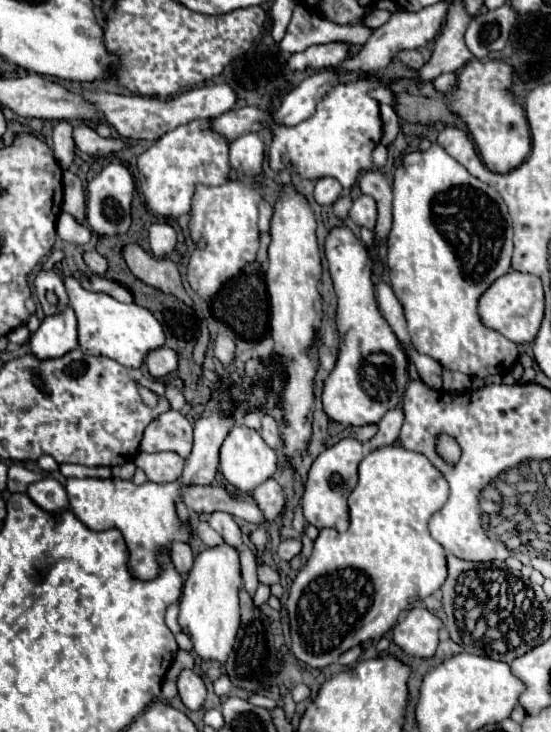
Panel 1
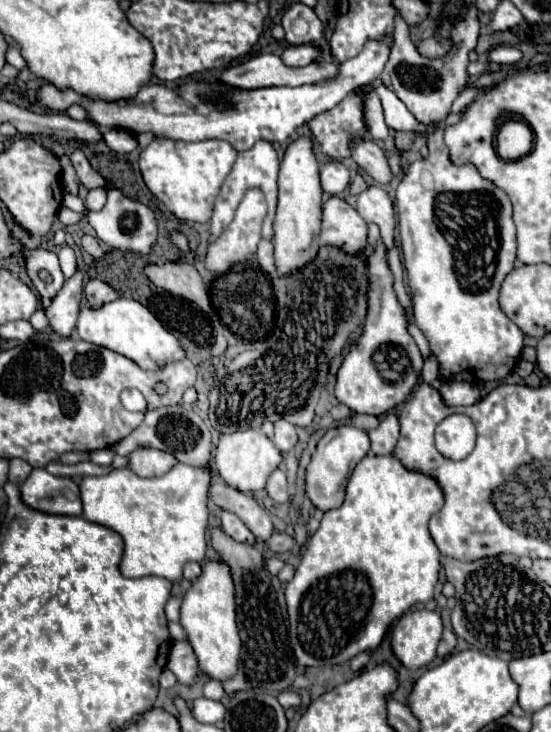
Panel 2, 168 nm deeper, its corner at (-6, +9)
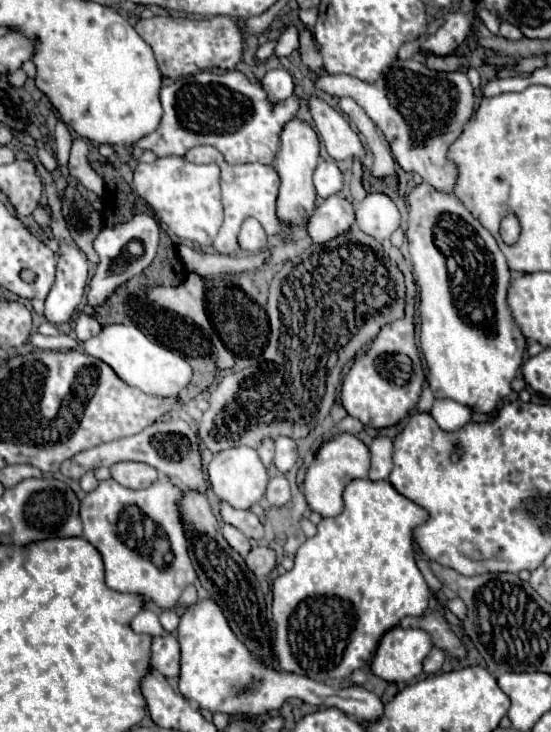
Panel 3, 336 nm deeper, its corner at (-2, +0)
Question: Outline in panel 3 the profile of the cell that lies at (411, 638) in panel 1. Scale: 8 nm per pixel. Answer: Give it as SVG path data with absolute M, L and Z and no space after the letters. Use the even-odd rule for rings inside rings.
M392 627L378 643L378 649L372 657L370 671L390 683L408 683L416 679L422 673L422 661L432 649L430 635L422 629L402 629L402 627Z

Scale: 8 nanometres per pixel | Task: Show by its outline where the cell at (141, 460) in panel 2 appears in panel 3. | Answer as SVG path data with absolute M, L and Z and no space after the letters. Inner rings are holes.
M132 461L112 465L110 473L114 481L118 481L128 489L142 489L152 485L158 479L158 471L154 467L144 463L132 463Z

